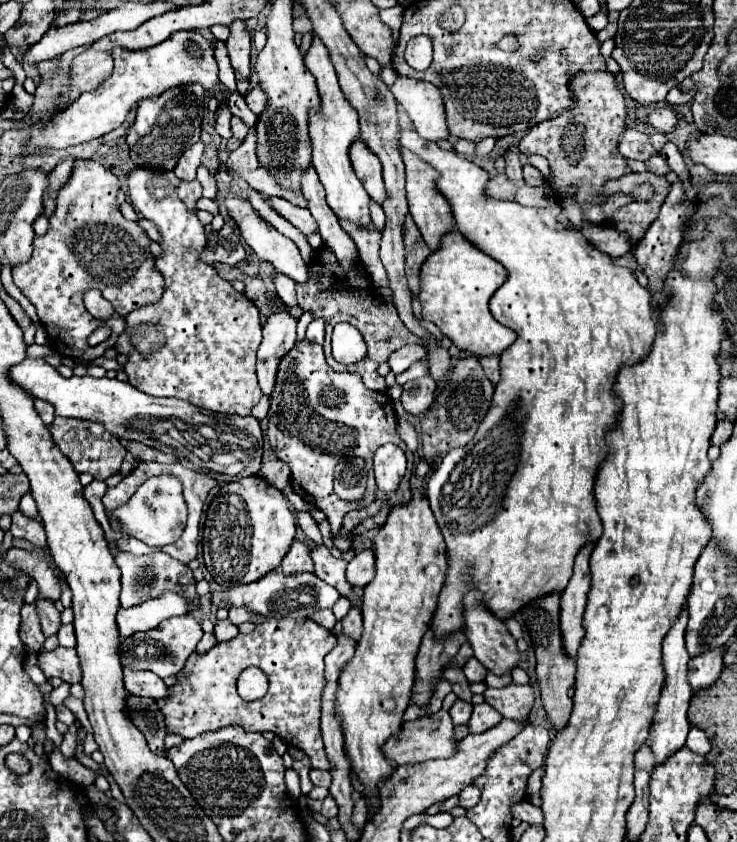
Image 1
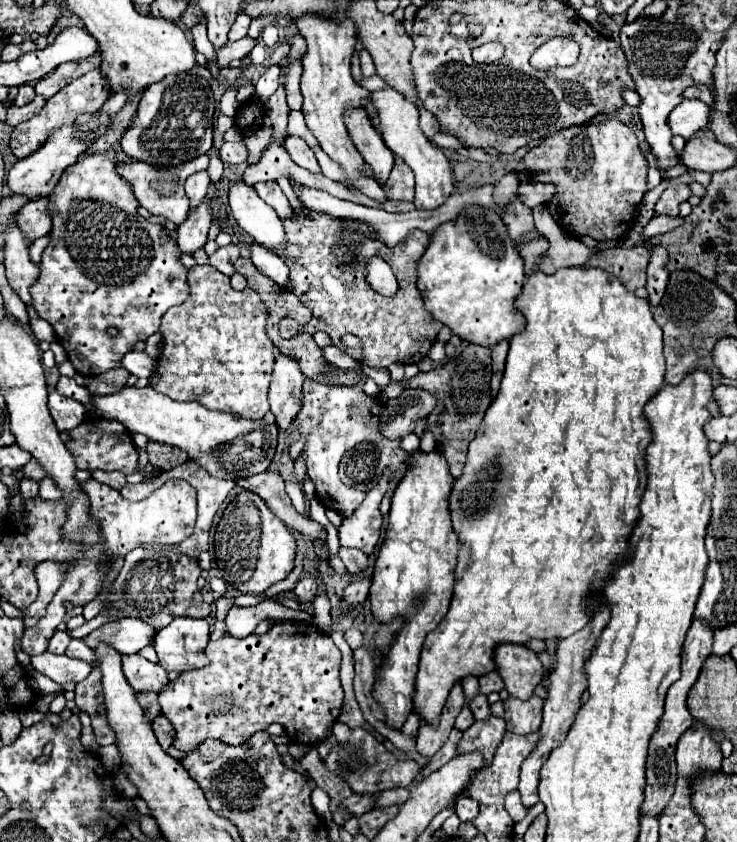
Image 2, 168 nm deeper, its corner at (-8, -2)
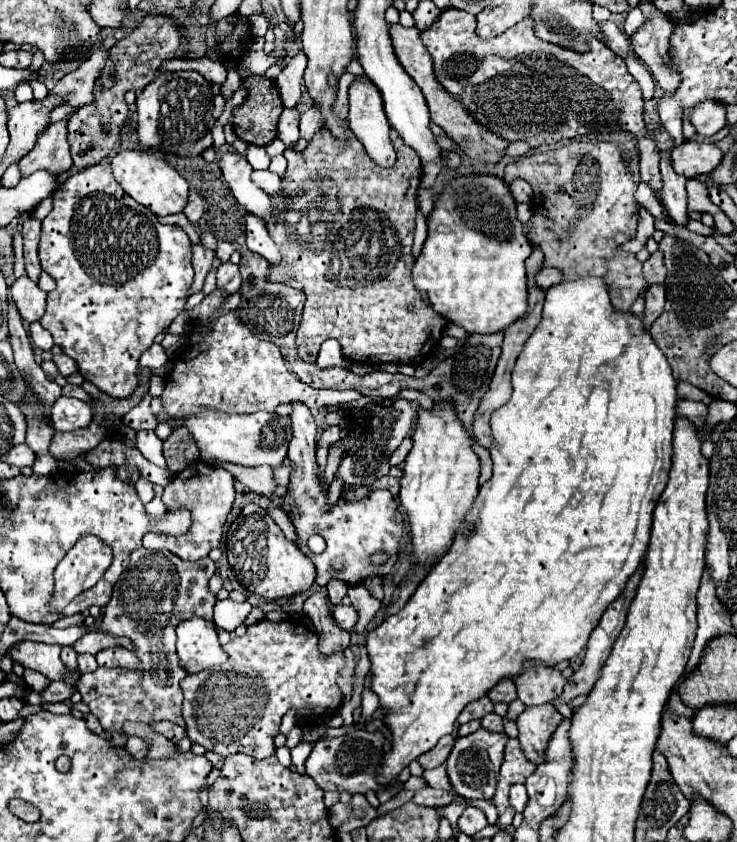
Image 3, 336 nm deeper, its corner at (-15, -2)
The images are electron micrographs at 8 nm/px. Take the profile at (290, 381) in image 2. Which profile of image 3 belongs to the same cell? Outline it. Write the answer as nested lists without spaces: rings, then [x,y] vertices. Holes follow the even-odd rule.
[[[293,404],[293,414],[291,414],[291,422],[293,422],[293,438],[289,442],[289,466],[291,466],[291,476],[289,476],[289,486],[287,486],[287,494],[283,496],[283,504],[281,508],[285,510],[285,514],[289,516],[295,534],[297,534],[297,546],[303,554],[307,554],[313,564],[317,566],[317,580],[315,584],[319,586],[327,586],[331,580],[341,580],[347,586],[349,584],[359,584],[369,576],[385,576],[391,572],[391,568],[397,562],[397,552],[399,552],[399,544],[401,544],[401,536],[403,536],[403,516],[399,512],[397,502],[393,500],[391,492],[387,490],[371,490],[365,498],[357,500],[357,502],[347,502],[343,496],[335,502],[329,504],[327,502],[327,490],[321,484],[319,478],[319,466],[315,460],[315,450],[317,450],[317,424],[311,416],[311,412],[307,410],[305,404]],[[311,534],[319,534],[325,538],[327,548],[321,554],[313,554],[307,548],[307,538]],[[385,550],[391,554],[391,558],[387,560],[387,564],[383,566],[373,566],[369,562],[369,556],[373,552]],[[333,558],[343,558],[345,560],[345,572],[335,574],[331,570],[331,562]]]

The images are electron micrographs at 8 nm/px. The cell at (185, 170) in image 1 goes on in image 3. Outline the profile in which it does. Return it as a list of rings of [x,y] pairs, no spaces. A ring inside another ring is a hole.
[[[191,190],[191,192],[189,192],[189,202],[187,202],[187,206],[185,206],[183,214],[189,218],[189,222],[197,224],[197,222],[199,222],[199,218],[203,216],[203,212],[205,212],[205,206],[203,206],[201,196],[199,196],[195,190]]]

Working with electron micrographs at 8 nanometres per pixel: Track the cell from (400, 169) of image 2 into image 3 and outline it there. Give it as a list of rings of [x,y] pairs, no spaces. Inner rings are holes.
[[[347,126],[347,132],[345,132],[345,140],[335,138],[329,132],[329,128],[321,128],[311,138],[311,142],[307,144],[305,150],[295,152],[291,148],[287,148],[285,154],[283,154],[287,158],[287,170],[281,178],[281,190],[271,194],[271,216],[265,222],[267,230],[269,230],[269,236],[273,238],[273,242],[277,244],[279,252],[281,252],[281,262],[277,266],[269,266],[269,278],[267,280],[269,282],[283,282],[287,286],[293,286],[297,290],[303,290],[305,296],[307,296],[305,310],[303,310],[303,320],[301,320],[301,326],[299,326],[299,332],[297,332],[297,352],[305,362],[315,362],[317,350],[321,348],[321,344],[327,338],[339,340],[343,356],[351,362],[357,362],[357,364],[387,364],[387,362],[393,362],[393,364],[419,364],[439,348],[439,340],[443,336],[447,320],[441,314],[437,314],[427,302],[423,302],[423,298],[419,296],[419,292],[415,290],[413,280],[411,280],[411,270],[413,270],[413,262],[415,262],[415,258],[411,256],[411,246],[413,246],[415,214],[417,214],[417,190],[419,190],[419,182],[421,182],[421,160],[415,154],[415,150],[409,148],[395,130],[391,132],[391,140],[393,140],[393,146],[397,150],[397,162],[391,168],[381,168],[379,164],[375,164],[367,156],[367,152],[363,150],[361,142],[353,136],[349,126]]]

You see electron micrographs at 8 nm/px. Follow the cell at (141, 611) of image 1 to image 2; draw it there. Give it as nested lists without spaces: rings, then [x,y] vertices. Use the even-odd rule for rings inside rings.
[[[118,618],[94,630],[84,640],[90,648],[92,644],[96,644],[96,640],[108,640],[110,644],[116,644],[122,654],[136,654],[144,646],[152,644],[152,638],[154,628],[142,618]]]

